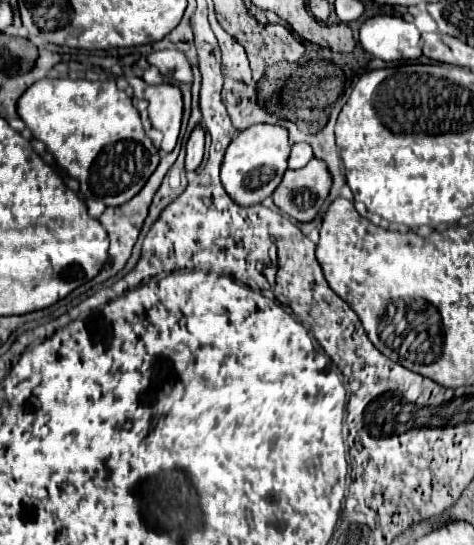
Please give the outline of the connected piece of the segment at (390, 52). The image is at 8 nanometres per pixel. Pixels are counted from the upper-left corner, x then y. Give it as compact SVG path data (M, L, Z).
M398 16L368 18L360 28L360 44L366 52L386 62L422 56L418 28Z

